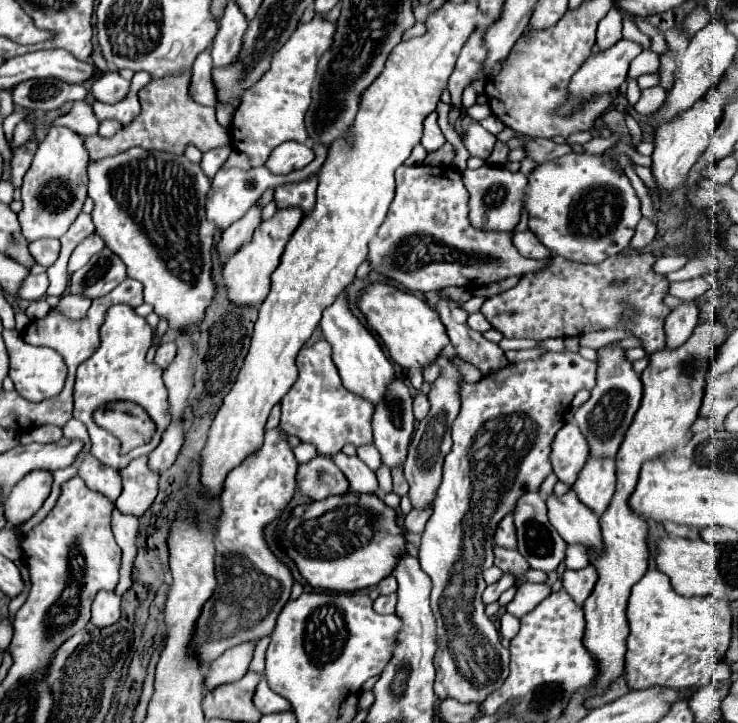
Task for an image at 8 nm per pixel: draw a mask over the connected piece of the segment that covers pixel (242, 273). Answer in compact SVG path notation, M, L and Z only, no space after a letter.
M286 207L286 209L278 209L270 219L260 223L260 233L254 233L252 239L248 243L244 243L224 265L222 277L228 289L230 299L240 305L240 307L248 307L248 305L258 305L266 299L268 291L270 291L270 275L272 271L278 267L282 251L290 239L290 235L294 233L294 229L300 225L302 219L302 209L300 207Z

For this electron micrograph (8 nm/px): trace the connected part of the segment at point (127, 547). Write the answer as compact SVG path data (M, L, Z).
M112 513L112 531L116 537L116 543L122 549L122 569L120 569L120 583L116 587L116 595L122 597L124 593L130 591L132 587L132 567L134 559L138 553L136 547L136 537L138 537L138 519L132 515L122 515L122 513Z

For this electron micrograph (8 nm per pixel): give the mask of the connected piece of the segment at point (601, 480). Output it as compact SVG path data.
M590 457L572 489L586 507L602 515L612 499L614 487L616 487L614 457Z

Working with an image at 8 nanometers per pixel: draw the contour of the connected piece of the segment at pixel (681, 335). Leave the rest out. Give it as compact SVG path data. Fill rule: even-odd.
M682 303L670 311L666 317L666 347L682 345L690 335L692 329L698 325L698 307L692 303Z

